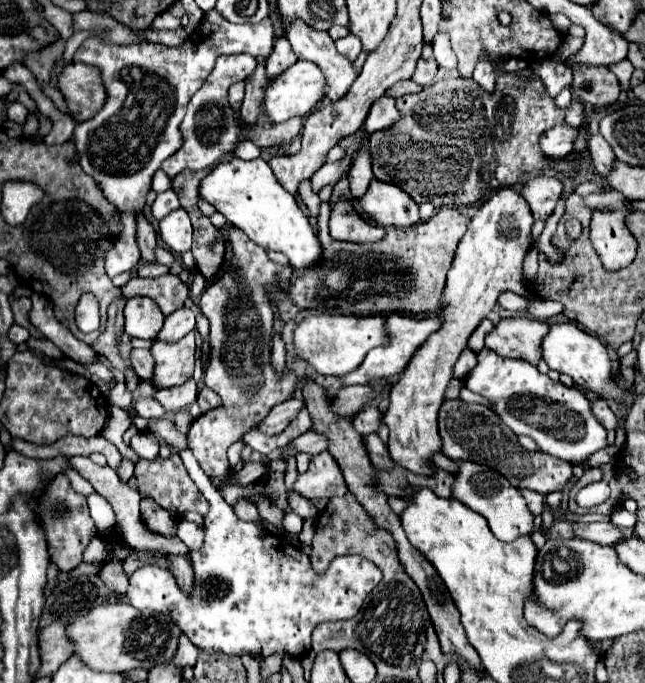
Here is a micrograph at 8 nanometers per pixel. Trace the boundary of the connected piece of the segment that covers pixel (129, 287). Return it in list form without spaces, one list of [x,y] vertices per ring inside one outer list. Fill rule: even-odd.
[[[163,275],[159,279],[131,279],[121,287],[125,295],[147,295],[151,297],[165,315],[181,309],[189,299],[189,289],[175,275]]]

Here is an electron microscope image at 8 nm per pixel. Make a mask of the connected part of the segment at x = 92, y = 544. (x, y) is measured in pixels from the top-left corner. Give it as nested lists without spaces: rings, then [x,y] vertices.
[[[93,537],[89,541],[89,545],[87,545],[85,553],[83,553],[83,561],[85,563],[103,563],[109,557],[111,557],[111,551],[109,551],[107,543],[105,541],[99,541],[97,537]]]

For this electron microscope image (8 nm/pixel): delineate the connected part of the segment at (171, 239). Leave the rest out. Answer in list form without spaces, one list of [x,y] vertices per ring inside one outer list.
[[[177,209],[161,219],[159,233],[173,253],[183,253],[191,249],[191,221],[183,209]]]

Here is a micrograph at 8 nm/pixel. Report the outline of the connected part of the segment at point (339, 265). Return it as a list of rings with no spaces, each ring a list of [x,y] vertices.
[[[323,203],[317,221],[317,239],[323,245],[321,263],[309,267],[309,271],[303,271],[291,285],[283,287],[299,309],[351,315],[373,315],[377,311],[385,315],[419,315],[437,313],[441,309],[447,271],[469,225],[467,215],[455,207],[441,207],[441,211],[425,223],[417,223],[409,229],[387,229],[381,241],[359,245],[335,241],[329,235],[327,217],[329,205]]]

